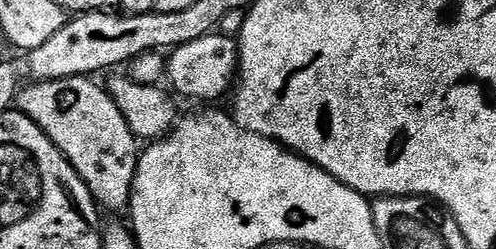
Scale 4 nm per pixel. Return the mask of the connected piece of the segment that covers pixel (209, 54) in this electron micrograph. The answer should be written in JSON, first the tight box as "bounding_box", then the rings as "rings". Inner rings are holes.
{"bounding_box":[166,30,239,100],"rings":[[[216,30],[207,33],[206,36],[197,38],[193,42],[185,42],[181,46],[170,49],[166,57],[166,83],[171,83],[170,91],[176,97],[188,96],[191,100],[219,100],[223,95],[232,91],[237,80],[239,70],[239,46],[236,37],[224,36],[222,32]]]}

